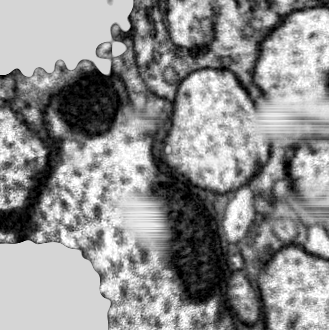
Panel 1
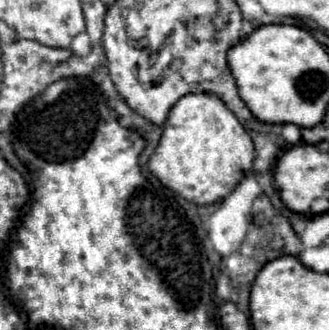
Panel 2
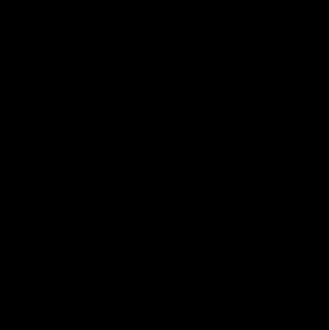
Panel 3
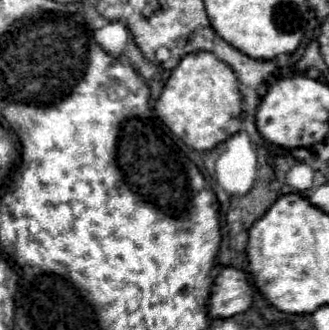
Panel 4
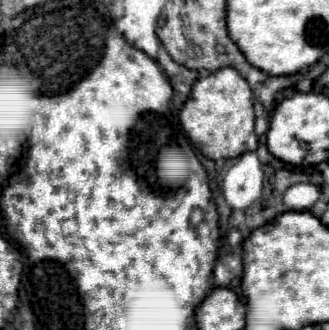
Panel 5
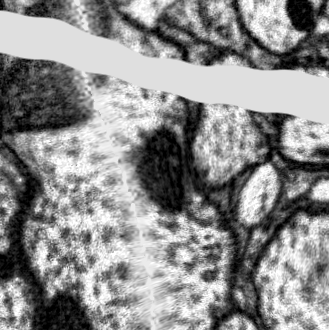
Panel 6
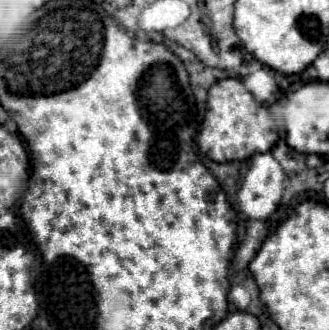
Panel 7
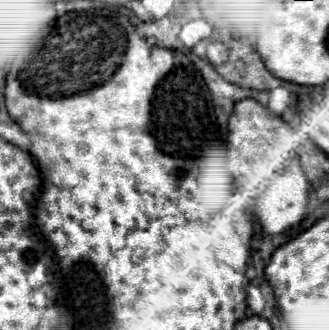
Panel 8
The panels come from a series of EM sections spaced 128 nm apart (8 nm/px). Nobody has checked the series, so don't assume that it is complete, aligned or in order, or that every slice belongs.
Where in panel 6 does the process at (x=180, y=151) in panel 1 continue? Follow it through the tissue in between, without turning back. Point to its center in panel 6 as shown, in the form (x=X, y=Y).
(x=228, y=137)

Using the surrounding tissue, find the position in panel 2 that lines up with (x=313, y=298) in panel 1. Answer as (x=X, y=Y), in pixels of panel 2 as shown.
(x=299, y=315)

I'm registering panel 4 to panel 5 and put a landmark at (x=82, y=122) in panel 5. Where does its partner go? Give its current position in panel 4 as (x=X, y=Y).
(x=72, y=123)

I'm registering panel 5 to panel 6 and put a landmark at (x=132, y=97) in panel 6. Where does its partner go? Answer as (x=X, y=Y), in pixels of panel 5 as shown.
(x=127, y=70)

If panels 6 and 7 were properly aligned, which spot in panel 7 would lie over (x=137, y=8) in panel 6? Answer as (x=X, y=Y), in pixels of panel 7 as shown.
(x=136, y=30)

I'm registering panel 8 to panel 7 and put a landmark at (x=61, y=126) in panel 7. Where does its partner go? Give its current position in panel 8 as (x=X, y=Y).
(x=70, y=139)

